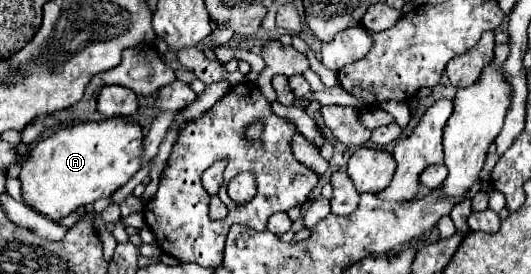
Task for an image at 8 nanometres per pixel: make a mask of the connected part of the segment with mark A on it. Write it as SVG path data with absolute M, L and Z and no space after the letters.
M111 116L99 122L81 122L61 128L53 136L41 140L25 162L19 176L23 182L23 202L51 220L59 220L79 206L109 198L127 184L141 168L141 156L143 130L137 120Z

